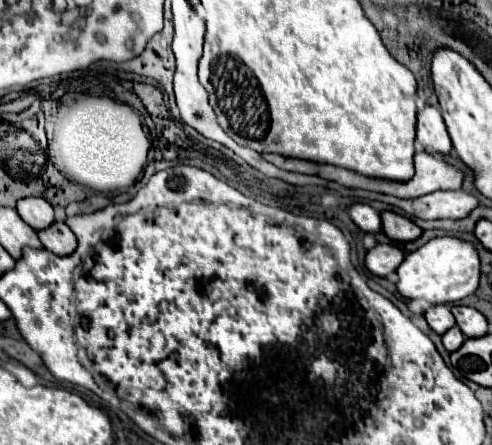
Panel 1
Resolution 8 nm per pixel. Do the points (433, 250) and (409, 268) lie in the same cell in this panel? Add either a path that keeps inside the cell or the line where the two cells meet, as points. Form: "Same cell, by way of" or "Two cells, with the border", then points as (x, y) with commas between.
Same cell, by way of (421, 262), (409, 267)

